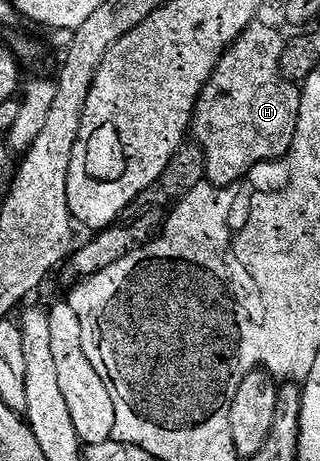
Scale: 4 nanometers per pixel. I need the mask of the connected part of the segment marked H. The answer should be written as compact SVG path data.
M262 23L249 24L227 48L194 103L192 136L206 155L206 180L217 188L227 188L242 180L257 164L287 156L296 134L302 93L297 83L282 78L280 58L284 54L284 36L272 25Z

